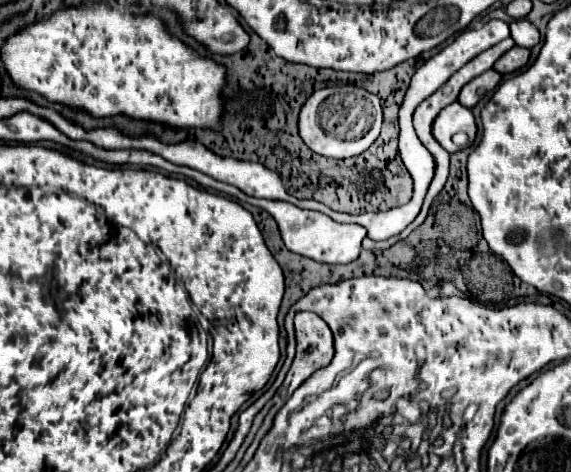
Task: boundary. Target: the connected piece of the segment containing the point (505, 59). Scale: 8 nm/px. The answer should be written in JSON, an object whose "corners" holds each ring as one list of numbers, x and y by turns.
{"corners":[[514,46,506,54,502,54,502,58,496,60,494,70,500,72,500,74,512,74,512,72,524,68,526,62,528,62,528,58,530,58,530,50,528,48]]}

